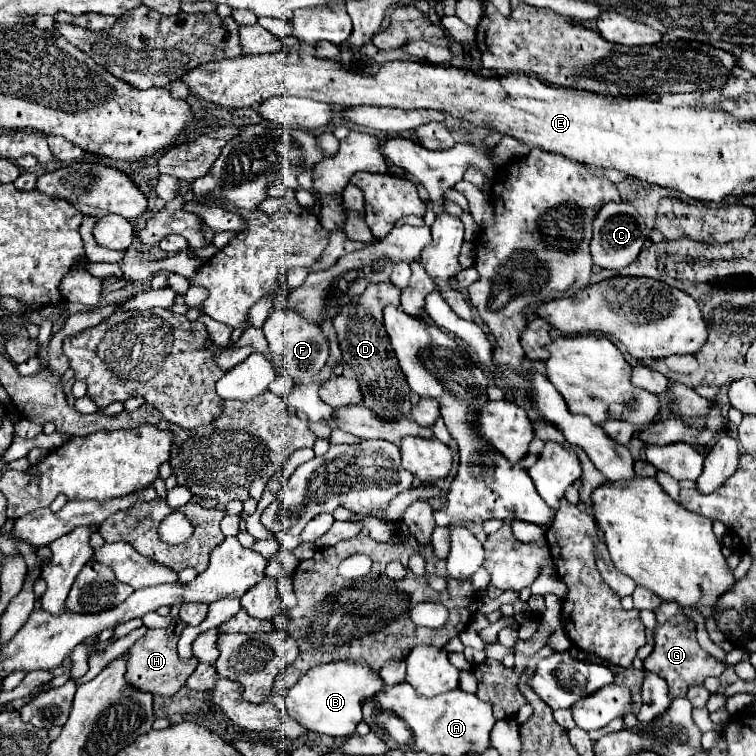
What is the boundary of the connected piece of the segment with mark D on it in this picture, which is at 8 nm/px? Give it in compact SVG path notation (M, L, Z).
M370 283L360 297L364 313L340 313L334 319L334 329L340 341L344 363L348 363L362 387L364 405L370 407L382 419L396 419L400 415L410 415L410 387L406 377L398 367L398 359L390 347L388 335L382 325L382 309L386 305L400 305L400 291L388 283Z

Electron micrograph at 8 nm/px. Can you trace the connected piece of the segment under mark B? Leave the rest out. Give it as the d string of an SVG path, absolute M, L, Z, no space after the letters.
M334 661L304 673L298 679L298 683L292 689L288 689L284 697L284 709L308 731L330 737L348 737L356 731L356 725L362 721L362 701L382 691L382 687L384 681L380 679L380 675L370 671L366 663Z

